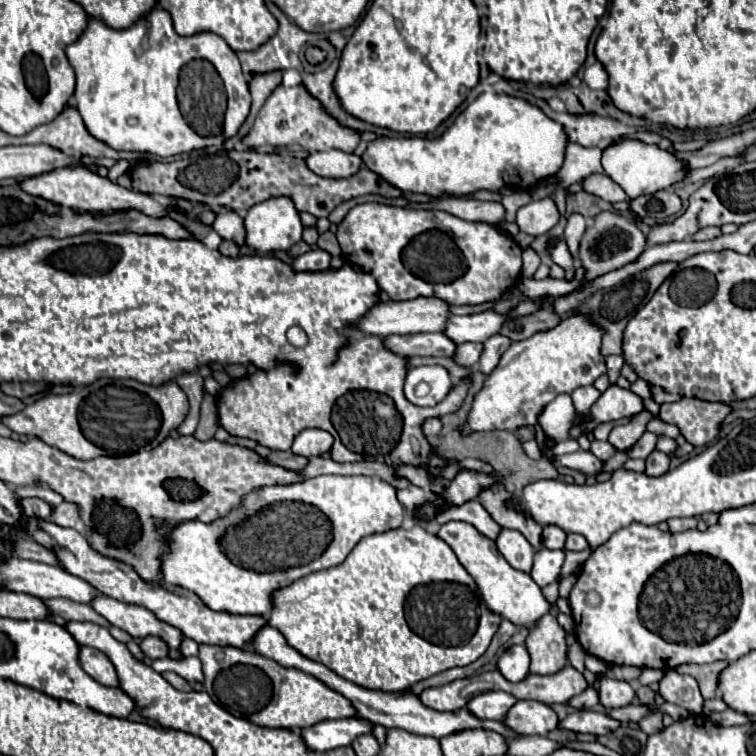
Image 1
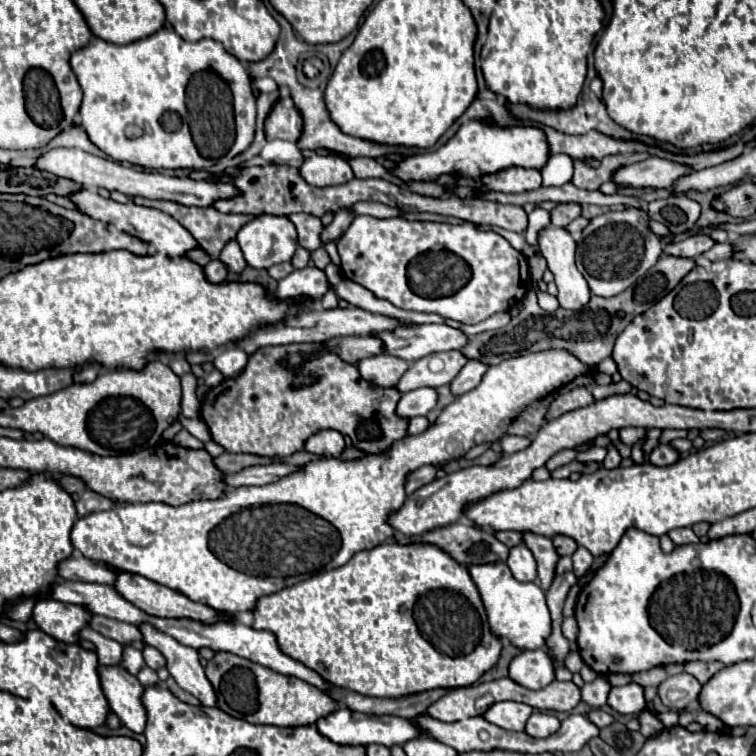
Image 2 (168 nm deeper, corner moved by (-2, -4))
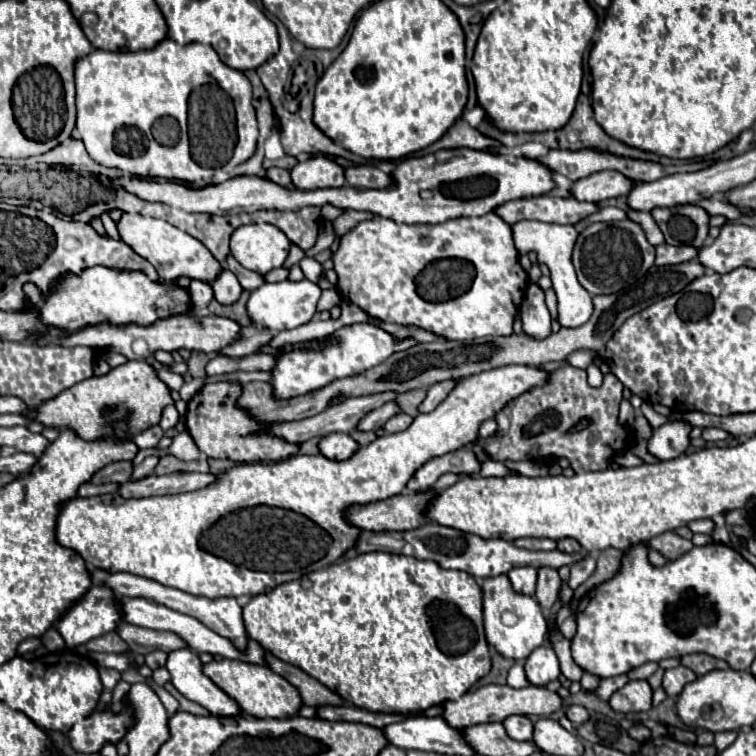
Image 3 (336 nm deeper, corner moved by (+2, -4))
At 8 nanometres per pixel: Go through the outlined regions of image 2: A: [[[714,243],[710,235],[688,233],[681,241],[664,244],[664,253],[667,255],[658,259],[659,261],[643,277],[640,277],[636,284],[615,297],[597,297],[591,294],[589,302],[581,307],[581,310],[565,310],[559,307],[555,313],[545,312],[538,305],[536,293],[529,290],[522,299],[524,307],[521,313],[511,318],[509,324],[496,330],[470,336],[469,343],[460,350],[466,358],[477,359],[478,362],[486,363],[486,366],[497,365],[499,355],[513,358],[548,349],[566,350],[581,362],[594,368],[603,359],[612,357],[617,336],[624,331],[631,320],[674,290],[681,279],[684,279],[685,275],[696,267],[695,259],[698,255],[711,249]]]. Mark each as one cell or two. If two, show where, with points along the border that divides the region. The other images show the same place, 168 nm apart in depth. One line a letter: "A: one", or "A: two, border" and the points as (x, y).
A: two, border (667, 254), (681, 256), (694, 259)

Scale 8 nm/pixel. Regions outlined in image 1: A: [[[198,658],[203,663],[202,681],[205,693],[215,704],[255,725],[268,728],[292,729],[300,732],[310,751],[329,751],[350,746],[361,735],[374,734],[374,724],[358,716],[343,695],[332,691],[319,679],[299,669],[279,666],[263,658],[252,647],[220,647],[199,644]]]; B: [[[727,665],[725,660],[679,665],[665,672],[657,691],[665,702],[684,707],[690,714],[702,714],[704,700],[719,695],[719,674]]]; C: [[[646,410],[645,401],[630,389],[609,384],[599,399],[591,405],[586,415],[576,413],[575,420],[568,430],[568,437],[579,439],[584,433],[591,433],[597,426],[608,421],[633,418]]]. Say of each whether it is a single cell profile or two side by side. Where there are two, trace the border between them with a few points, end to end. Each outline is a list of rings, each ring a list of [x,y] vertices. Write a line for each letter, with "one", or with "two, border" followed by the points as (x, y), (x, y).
A: two, border (357, 715), (321, 720), (299, 731)
B: two, border (675, 669), (679, 672), (690, 674), (696, 680), (700, 695), (704, 699)
C: one

